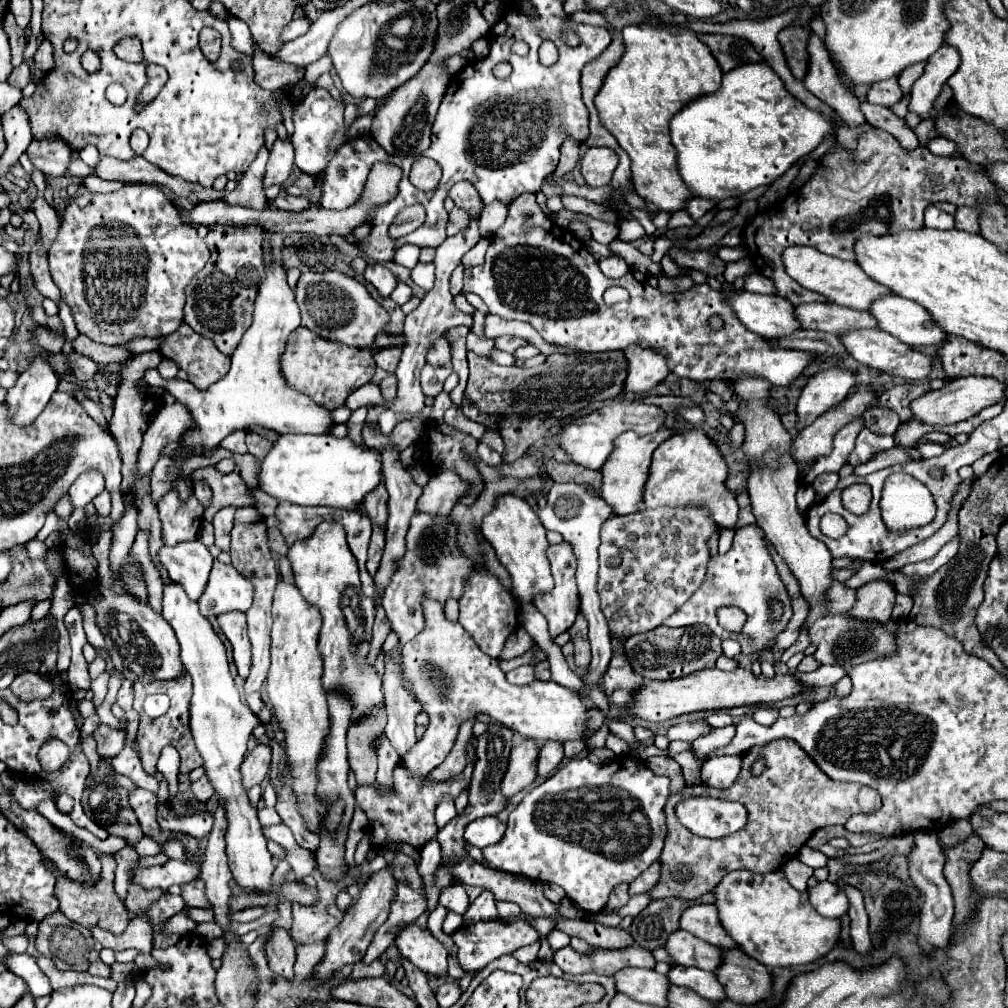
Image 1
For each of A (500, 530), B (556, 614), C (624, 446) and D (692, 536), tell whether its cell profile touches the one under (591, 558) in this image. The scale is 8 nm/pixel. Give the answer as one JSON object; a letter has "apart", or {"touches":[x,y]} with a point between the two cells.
{"A":{"touches":[540,520]},"B":{"touches":[575,571]},"C":{"touches":[606,503]},"D":{"touches":[598,577]}}

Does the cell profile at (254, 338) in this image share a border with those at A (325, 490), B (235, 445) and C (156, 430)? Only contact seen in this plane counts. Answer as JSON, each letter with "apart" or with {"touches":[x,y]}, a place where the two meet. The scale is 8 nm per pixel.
{"A":{"touches":[305,433]},"B":{"touches":[231,433]},"C":{"touches":[191,416]}}

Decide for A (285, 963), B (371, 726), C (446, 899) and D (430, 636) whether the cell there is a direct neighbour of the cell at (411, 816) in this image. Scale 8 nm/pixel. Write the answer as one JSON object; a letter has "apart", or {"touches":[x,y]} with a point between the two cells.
{"A":"apart","B":{"touches":[365,785]},"C":"apart","D":{"touches":[408,774]}}

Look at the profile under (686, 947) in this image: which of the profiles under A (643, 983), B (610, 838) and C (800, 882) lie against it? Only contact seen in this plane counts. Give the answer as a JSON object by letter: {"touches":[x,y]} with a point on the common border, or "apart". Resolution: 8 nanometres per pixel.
{"A":"apart","B":"apart","C":"apart"}

